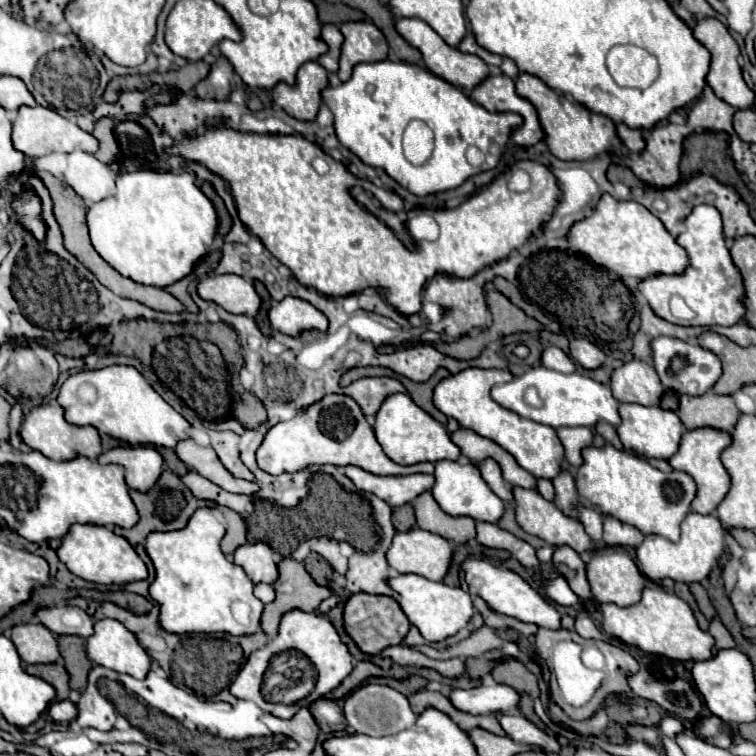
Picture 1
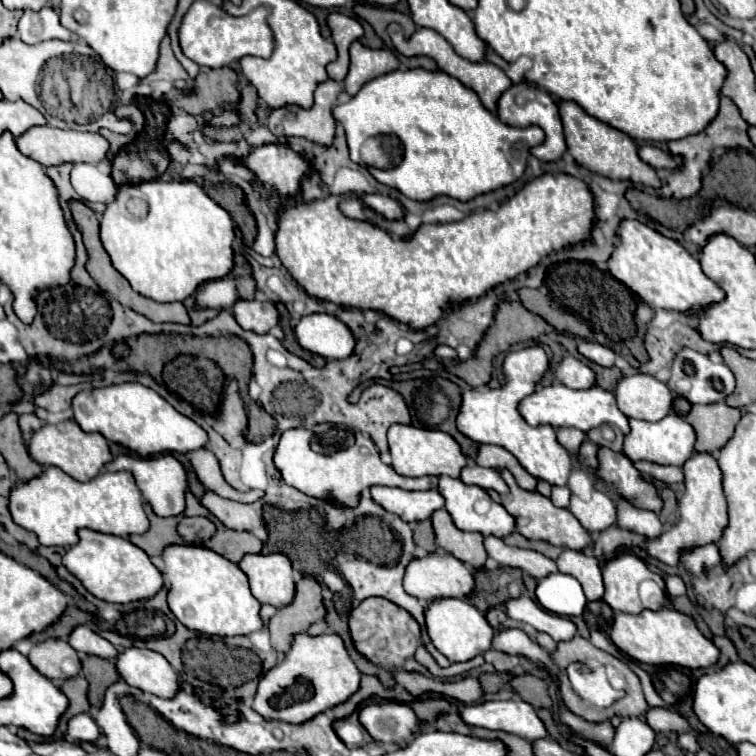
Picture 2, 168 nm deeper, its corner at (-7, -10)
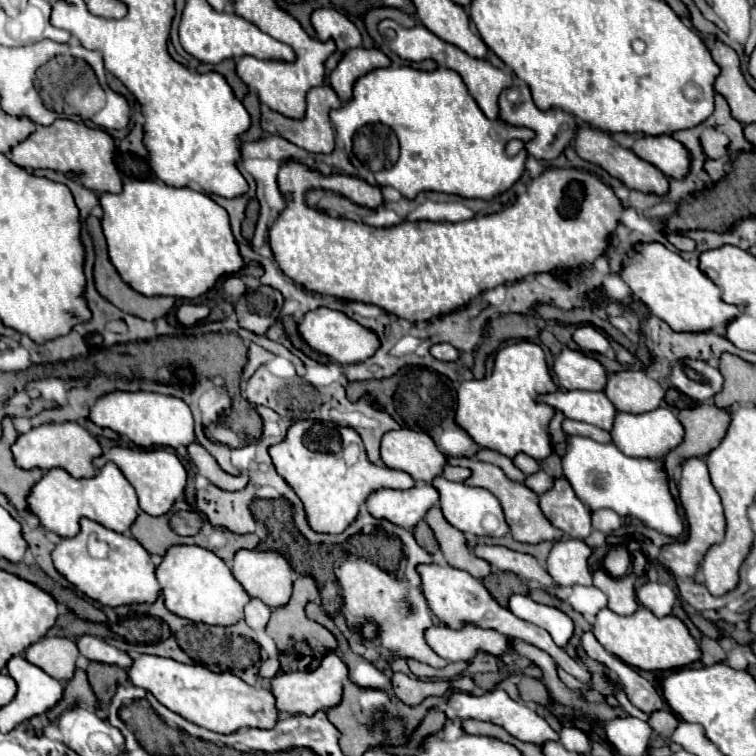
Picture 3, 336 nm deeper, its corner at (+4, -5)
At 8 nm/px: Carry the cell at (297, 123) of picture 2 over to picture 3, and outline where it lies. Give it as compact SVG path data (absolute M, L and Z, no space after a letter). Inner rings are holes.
M320 85L320 87L312 87L308 91L308 97L306 97L306 115L302 119L290 119L290 117L284 117L268 107L262 107L262 131L264 133L270 133L270 135L280 135L284 139L288 139L290 143L310 151L310 153L332 153L334 149L334 131L332 131L332 125L330 125L330 117L328 117L328 111L334 109L334 107L340 107L342 101L338 99L336 91L328 85Z

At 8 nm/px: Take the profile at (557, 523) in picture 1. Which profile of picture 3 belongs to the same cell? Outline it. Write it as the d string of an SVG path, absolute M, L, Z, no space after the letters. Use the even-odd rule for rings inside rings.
M460 457L460 459L448 459L452 465L462 465L462 467L468 467L472 471L472 477L468 477L464 483L466 485L472 485L472 487L482 487L482 489L488 489L502 505L504 509L504 515L506 515L506 523L510 527L510 533L516 541L522 541L522 543L540 543L540 541L560 541L564 537L564 533L554 527L546 515L542 513L540 509L540 497L528 489L524 483L514 483L510 481L504 471L492 463L482 463L482 461L476 461L476 459L466 459L466 457Z

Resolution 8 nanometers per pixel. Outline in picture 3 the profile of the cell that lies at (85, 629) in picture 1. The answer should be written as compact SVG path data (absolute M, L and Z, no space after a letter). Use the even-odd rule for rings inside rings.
M82 635L78 637L76 641L80 653L90 659L90 661L100 661L100 663L114 663L114 665L124 665L124 669L128 665L132 665L132 659L124 653L124 651L118 651L116 647L104 643L102 639L98 637L92 637L92 635Z

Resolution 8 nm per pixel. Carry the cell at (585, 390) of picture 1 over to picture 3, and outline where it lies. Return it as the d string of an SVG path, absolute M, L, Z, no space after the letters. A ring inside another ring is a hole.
M558 389L552 393L542 393L534 401L546 403L556 411L564 413L568 419L592 423L600 429L610 431L616 417L616 407L602 391L566 391Z

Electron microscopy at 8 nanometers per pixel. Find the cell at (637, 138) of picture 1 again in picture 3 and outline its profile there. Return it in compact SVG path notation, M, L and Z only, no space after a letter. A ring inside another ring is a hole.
M670 135L640 137L632 145L632 151L640 159L656 165L666 177L684 177L688 173L688 151Z

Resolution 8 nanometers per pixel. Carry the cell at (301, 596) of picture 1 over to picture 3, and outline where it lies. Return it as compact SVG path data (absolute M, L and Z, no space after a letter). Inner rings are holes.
M298 577L294 581L294 593L292 593L292 599L288 601L288 605L284 607L278 607L272 611L272 617L266 625L266 633L274 639L274 643L278 645L278 649L282 651L282 665L280 665L280 671L284 669L302 669L302 671L308 671L308 669L316 669L316 665L320 665L324 653L328 649L336 649L336 637L326 629L322 627L320 623L316 621L310 621L304 613L304 607L308 601L314 601L318 597L318 587L314 583L312 577Z

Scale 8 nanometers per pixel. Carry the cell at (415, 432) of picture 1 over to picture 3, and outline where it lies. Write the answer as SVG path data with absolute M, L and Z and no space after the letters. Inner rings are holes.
M406 427L384 433L382 461L390 469L410 473L418 483L428 483L442 475L446 465L444 453L440 453L430 435Z

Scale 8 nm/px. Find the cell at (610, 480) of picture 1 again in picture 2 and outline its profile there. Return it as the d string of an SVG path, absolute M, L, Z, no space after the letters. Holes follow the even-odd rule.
M623 498L617 500L617 526L643 534L647 538L657 538L663 532L663 524L655 512L639 510Z

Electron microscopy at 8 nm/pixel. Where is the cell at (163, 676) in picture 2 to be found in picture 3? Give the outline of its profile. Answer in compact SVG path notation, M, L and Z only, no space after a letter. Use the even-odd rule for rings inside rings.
M156 655L136 657L126 673L130 683L150 691L170 711L216 733L232 733L242 727L270 729L278 719L270 689L254 689L232 673L214 673L202 665L184 665Z

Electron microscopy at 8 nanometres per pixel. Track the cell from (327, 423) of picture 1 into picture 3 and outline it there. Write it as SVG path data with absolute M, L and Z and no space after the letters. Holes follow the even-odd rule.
M294 421L284 441L272 445L268 453L278 475L302 499L308 523L318 533L342 533L356 519L366 497L376 489L410 489L416 485L404 471L372 465L356 429L340 427L332 421Z

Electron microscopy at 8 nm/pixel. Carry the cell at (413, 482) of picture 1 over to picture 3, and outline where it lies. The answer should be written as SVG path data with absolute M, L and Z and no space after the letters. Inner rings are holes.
M422 483L406 491L378 489L366 499L366 509L376 519L388 519L404 529L412 529L436 503L436 489L430 483Z

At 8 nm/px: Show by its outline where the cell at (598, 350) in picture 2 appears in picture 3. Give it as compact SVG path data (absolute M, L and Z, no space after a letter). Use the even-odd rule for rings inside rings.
M586 325L586 327L576 327L576 329L572 331L572 339L574 339L574 343L576 343L582 351L586 351L586 353L606 353L608 347L610 347L610 343L608 343L608 339L604 337L604 333L596 331L596 329L590 327L590 325Z

